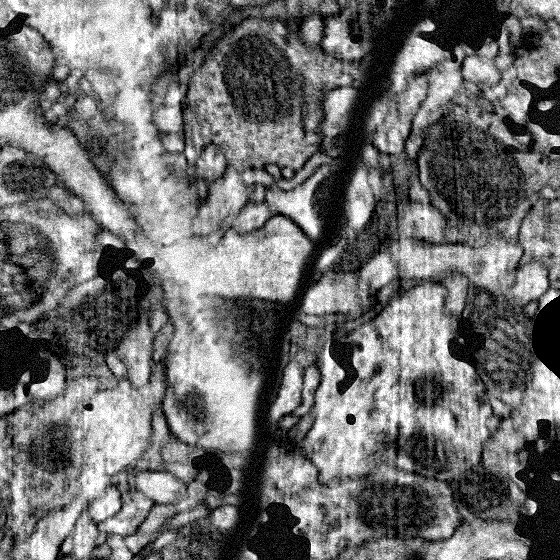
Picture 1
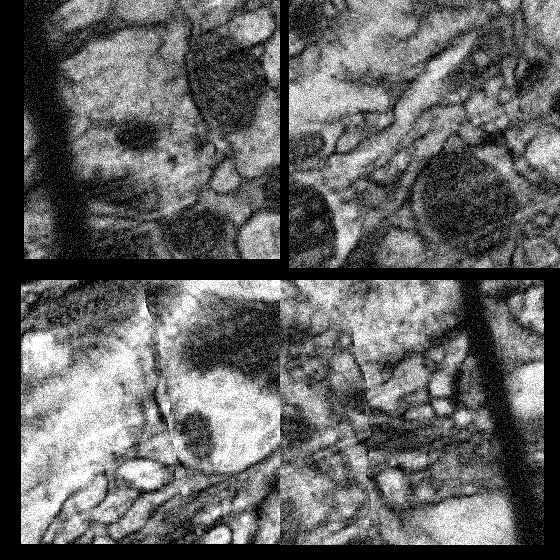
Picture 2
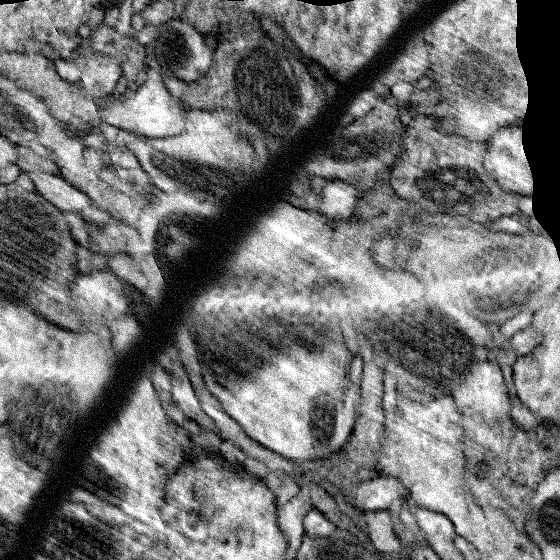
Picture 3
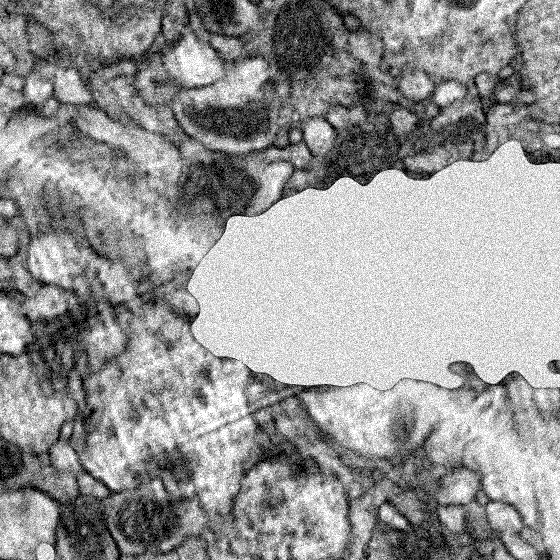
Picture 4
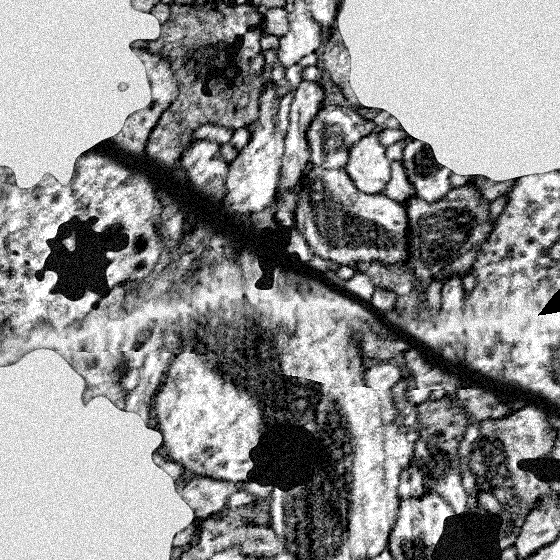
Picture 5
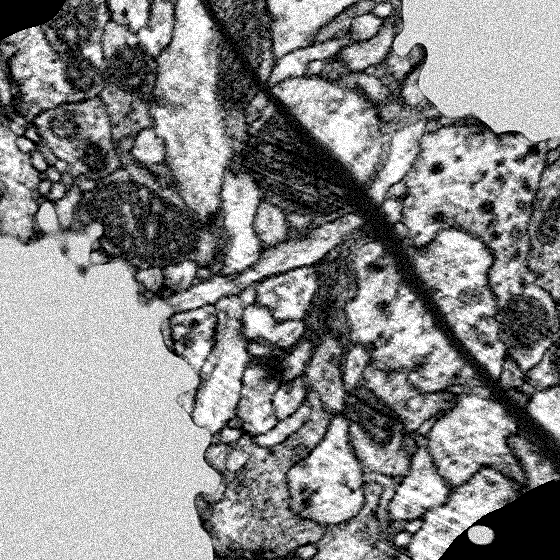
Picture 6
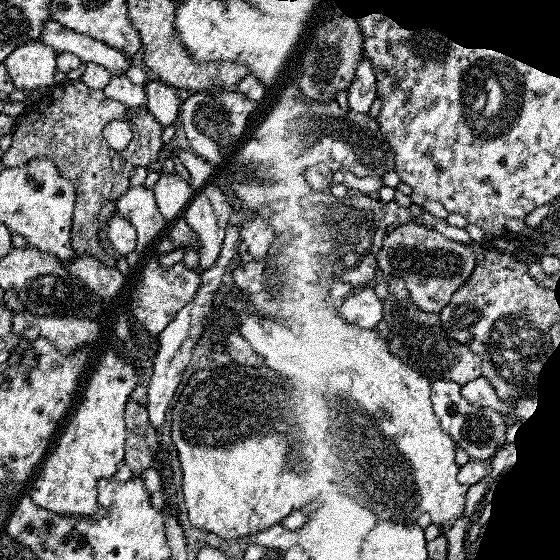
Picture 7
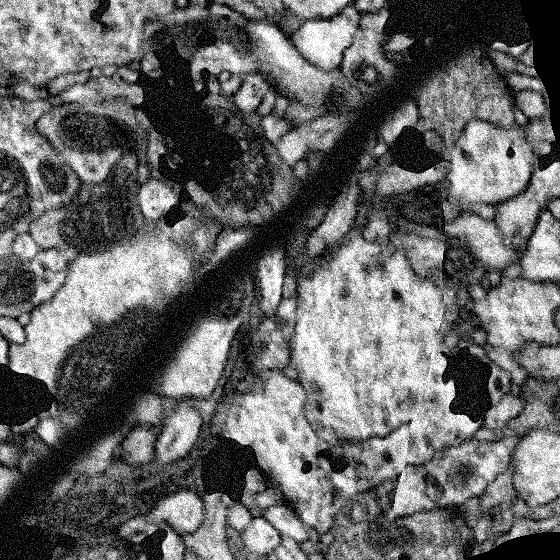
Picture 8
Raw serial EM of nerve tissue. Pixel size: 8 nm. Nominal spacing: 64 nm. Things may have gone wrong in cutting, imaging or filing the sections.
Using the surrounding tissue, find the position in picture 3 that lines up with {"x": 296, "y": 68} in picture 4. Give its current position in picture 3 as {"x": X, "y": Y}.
{"x": 267, "y": 121}

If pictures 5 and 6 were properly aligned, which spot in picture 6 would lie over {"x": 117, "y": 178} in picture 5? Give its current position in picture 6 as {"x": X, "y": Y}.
{"x": 382, "y": 345}

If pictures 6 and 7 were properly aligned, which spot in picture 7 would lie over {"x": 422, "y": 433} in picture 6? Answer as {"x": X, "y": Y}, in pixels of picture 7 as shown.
{"x": 4, "y": 306}

